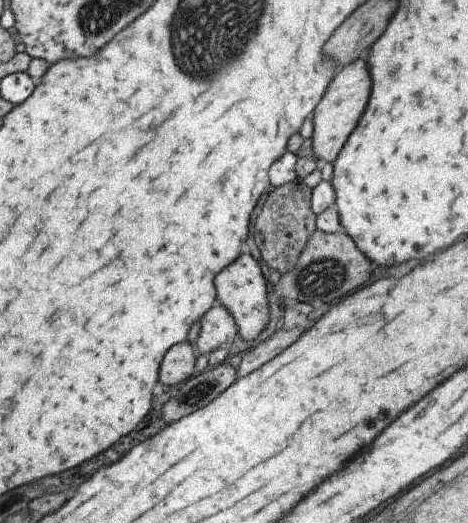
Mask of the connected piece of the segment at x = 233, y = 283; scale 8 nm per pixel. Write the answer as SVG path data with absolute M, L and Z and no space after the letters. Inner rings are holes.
M239 253L230 265L215 274L213 284L216 290L216 302L223 305L234 318L241 336L240 345L250 346L251 341L265 328L269 320L267 281L263 279L257 262L250 254Z

